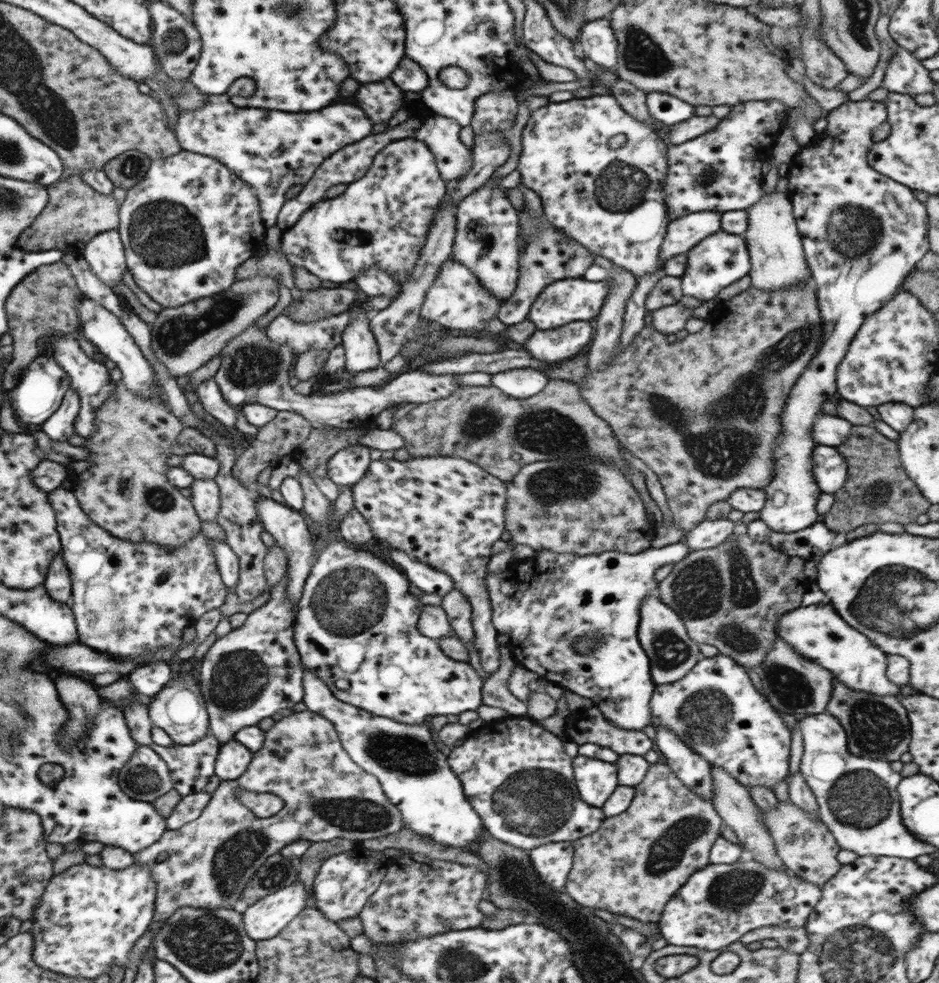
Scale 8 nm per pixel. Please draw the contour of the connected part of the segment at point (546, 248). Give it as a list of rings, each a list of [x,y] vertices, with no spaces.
[[[523,206],[519,211],[519,223],[523,225],[523,227],[520,228],[520,236],[522,236],[523,239],[523,252],[519,258],[518,284],[512,296],[504,300],[497,313],[498,319],[506,325],[517,325],[526,320],[531,311],[532,304],[546,286],[552,284],[555,280],[577,279],[578,277],[582,277],[586,269],[594,265],[593,260],[596,257],[594,254],[590,253],[590,251],[586,251],[586,248],[574,241],[572,237],[568,237],[564,231],[560,231],[554,224],[548,223],[546,218],[532,219],[526,206]]]

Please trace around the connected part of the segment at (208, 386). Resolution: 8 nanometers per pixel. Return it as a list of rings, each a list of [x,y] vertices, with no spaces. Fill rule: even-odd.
[[[213,378],[197,384],[195,392],[206,412],[216,417],[225,426],[234,426],[238,410],[224,400]]]

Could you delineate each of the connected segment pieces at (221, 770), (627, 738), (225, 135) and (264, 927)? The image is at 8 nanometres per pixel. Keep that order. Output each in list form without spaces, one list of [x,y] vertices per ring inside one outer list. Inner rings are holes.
[[[235,739],[225,742],[215,760],[215,775],[222,781],[236,780],[246,774],[253,758],[254,753],[247,745]]]
[[[597,706],[574,713],[564,733],[576,744],[592,743],[621,754],[644,756],[654,748],[654,741],[641,730],[624,730],[612,726]]]
[[[226,94],[209,95],[205,105],[196,110],[179,108],[175,104],[173,108],[179,111],[175,129],[184,150],[215,157],[227,165],[228,169],[232,168],[231,172],[236,173],[240,180],[254,188],[258,194],[260,216],[266,228],[277,225],[278,214],[286,202],[285,194],[291,187],[306,185],[324,160],[346,145],[366,138],[374,125],[353,101],[334,103],[312,114],[292,114],[276,109],[240,108],[232,104]]]
[[[298,880],[278,892],[257,900],[243,913],[244,929],[252,940],[277,936],[307,907],[306,887]]]

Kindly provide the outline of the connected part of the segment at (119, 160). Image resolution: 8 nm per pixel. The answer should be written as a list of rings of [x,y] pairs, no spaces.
[[[132,149],[112,159],[102,170],[114,187],[128,192],[144,179],[152,161],[147,153]]]

